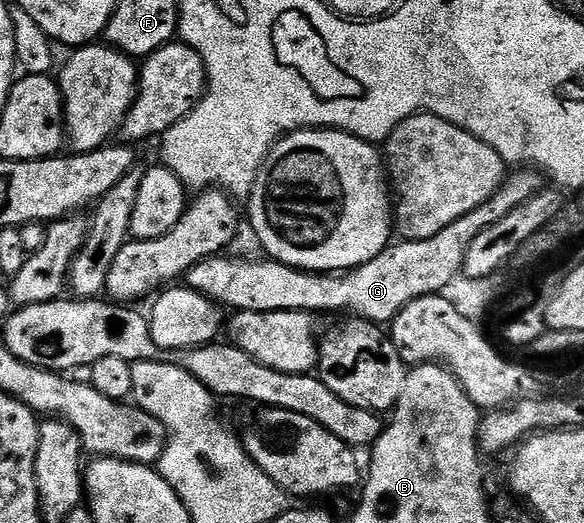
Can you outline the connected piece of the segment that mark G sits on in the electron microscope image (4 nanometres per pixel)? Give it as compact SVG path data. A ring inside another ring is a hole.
M530 167L519 168L511 172L494 195L480 207L476 207L476 211L468 211L468 215L444 227L444 231L432 235L432 239L403 240L398 243L402 245L388 247L383 253L376 255L376 259L341 275L312 273L269 259L245 261L242 257L219 255L205 257L200 263L193 265L186 272L184 281L189 288L215 305L230 311L292 311L311 315L346 312L346 315L353 315L358 319L389 323L408 303L446 291L457 279L458 273L460 277L463 272L466 252L472 239L476 239L476 235L480 235L484 227L500 223L500 219L504 219L508 211L532 199L543 185L544 177L541 172Z

